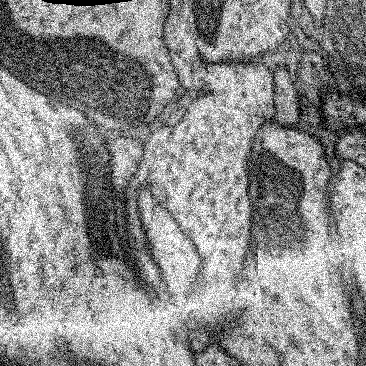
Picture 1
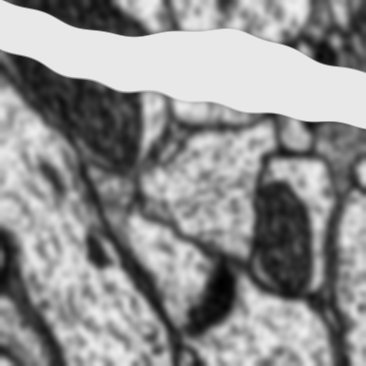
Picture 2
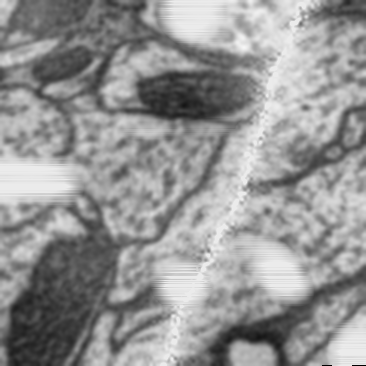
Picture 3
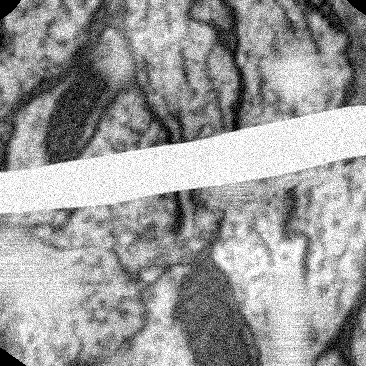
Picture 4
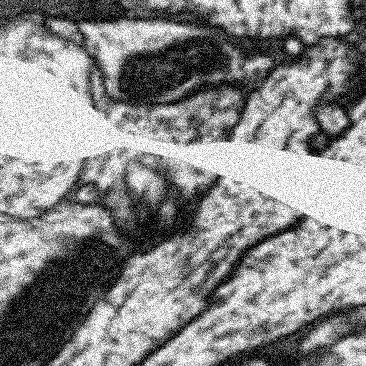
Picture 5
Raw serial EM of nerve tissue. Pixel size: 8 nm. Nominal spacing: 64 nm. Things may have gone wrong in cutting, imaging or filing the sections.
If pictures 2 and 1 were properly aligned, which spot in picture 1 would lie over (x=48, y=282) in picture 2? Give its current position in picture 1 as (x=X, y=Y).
(x=39, y=284)

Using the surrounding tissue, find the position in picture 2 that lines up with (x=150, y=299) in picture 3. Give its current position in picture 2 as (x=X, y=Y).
(x=76, y=194)

